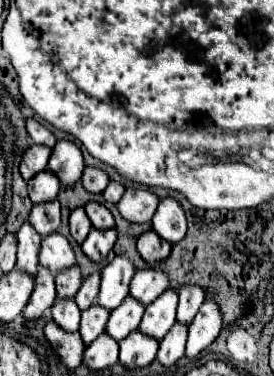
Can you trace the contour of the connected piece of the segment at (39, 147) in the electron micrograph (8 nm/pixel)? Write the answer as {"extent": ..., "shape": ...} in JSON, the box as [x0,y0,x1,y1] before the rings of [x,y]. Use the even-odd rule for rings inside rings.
{"extent":[19,144,51,180],"shape":[[[31,144],[31,146],[23,152],[21,162],[19,162],[21,176],[23,176],[25,180],[31,180],[37,172],[41,172],[41,170],[47,166],[49,152],[51,152],[49,146],[43,146],[43,144]]]}

